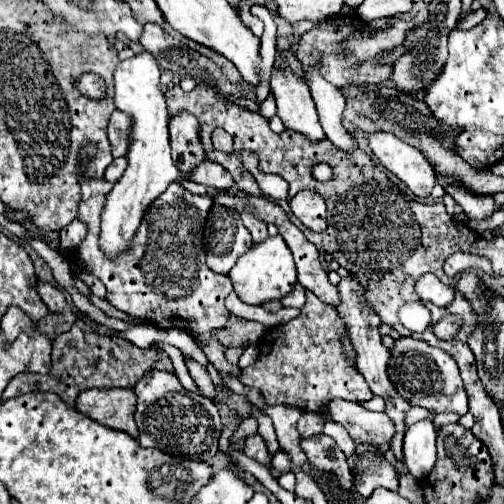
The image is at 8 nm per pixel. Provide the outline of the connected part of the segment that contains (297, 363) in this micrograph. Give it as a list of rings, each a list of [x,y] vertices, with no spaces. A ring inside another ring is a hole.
[[[307,291],[307,303],[301,317],[269,329],[261,339],[261,355],[253,365],[243,369],[241,383],[259,389],[267,405],[291,405],[317,411],[327,401],[339,397],[349,401],[369,401],[371,391],[363,375],[351,367],[343,355],[339,331],[343,321],[337,311]]]

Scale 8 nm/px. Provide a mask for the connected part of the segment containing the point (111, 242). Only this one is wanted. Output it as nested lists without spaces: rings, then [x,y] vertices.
[[[147,51],[135,55],[133,59],[121,61],[115,69],[115,107],[133,117],[133,127],[127,153],[129,165],[123,177],[109,191],[101,213],[99,249],[103,249],[109,259],[117,259],[133,245],[133,237],[141,225],[145,209],[169,187],[169,183],[179,179],[179,169],[173,165],[169,149],[169,117],[165,97],[159,89],[159,75],[159,65]]]

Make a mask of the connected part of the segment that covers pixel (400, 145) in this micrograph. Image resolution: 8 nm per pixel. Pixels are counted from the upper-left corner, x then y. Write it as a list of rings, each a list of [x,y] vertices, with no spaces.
[[[373,133],[369,137],[369,147],[385,169],[397,175],[417,197],[429,197],[435,187],[435,171],[423,153],[409,143],[399,141],[391,133]]]

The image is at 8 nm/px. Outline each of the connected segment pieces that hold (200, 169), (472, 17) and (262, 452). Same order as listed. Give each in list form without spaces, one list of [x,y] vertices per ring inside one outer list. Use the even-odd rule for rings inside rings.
[[[209,159],[201,161],[191,173],[187,173],[187,177],[195,183],[215,187],[215,189],[231,189],[233,187],[233,177],[227,173],[227,169],[223,169],[219,163],[209,161]]]
[[[477,9],[477,11],[469,13],[467,17],[463,17],[463,19],[459,21],[459,29],[473,29],[473,27],[479,25],[483,19],[485,19],[485,9]]]
[[[251,435],[245,439],[245,447],[243,447],[245,455],[257,459],[259,463],[267,465],[267,459],[269,459],[269,453],[267,453],[267,447],[265,447],[265,441],[261,435]]]

